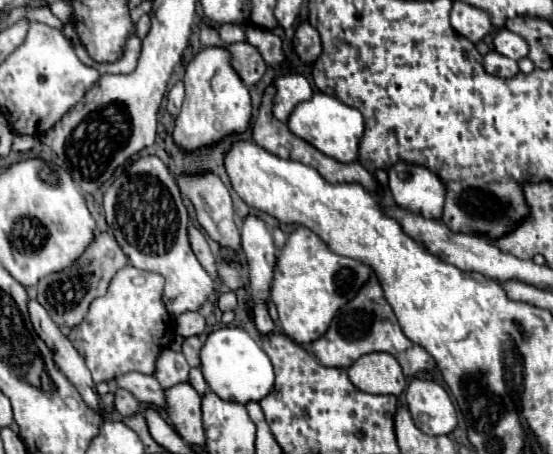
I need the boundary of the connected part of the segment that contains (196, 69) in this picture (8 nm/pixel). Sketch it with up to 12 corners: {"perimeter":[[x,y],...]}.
{"perimeter":[[227,48],[187,64],[173,140],[189,150],[243,132],[251,98]]}

